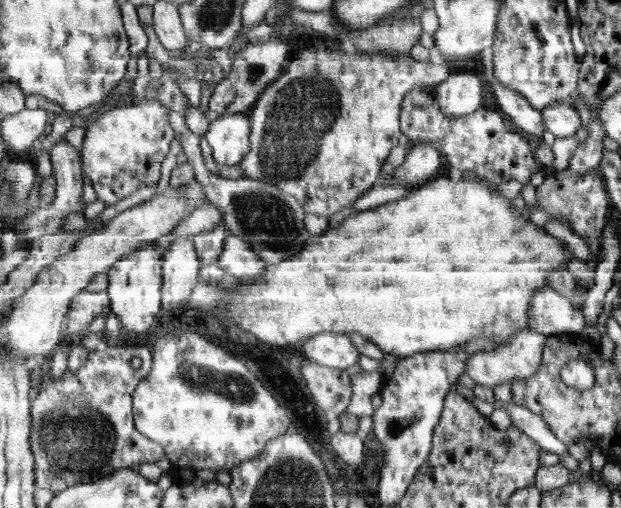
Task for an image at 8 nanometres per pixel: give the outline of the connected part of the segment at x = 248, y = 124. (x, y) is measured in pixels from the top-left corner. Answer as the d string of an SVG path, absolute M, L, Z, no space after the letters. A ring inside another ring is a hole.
M228 114L220 120L212 122L208 134L204 136L208 146L212 148L212 158L220 166L240 166L248 154L252 154L252 118L244 114Z

